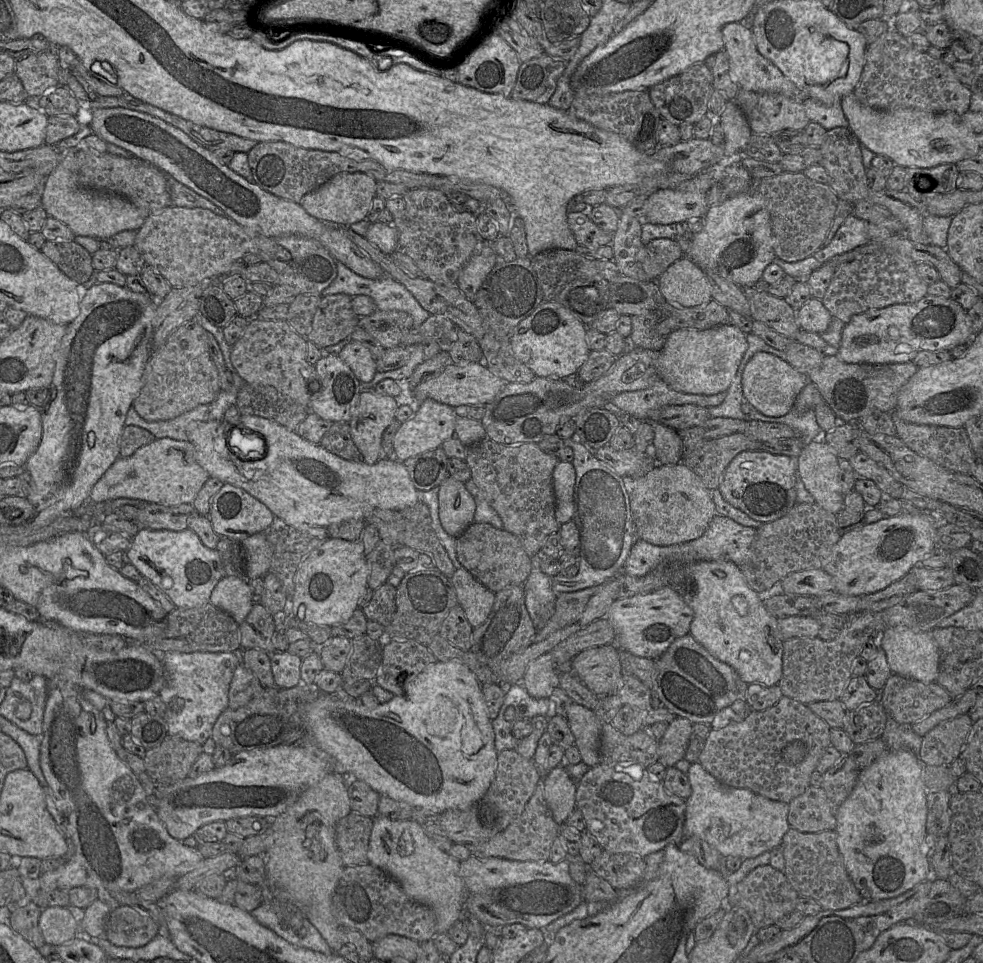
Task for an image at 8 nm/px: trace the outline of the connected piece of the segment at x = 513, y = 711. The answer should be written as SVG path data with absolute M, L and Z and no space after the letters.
M522 684L506 686L499 715L492 720L499 748L497 752L517 747L519 740L513 736L513 727L516 722L532 719L535 716L546 716L549 719L555 715L557 714L549 699L537 699L530 696Z

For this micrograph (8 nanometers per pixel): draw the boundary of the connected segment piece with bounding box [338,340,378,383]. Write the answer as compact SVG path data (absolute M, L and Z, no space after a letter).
M350 340L338 354L353 371L360 382L371 381L377 371L375 360L369 349L360 342Z

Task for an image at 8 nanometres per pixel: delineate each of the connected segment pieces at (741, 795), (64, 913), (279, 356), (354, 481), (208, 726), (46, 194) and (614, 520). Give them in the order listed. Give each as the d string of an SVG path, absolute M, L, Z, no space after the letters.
M692 763L687 772L691 794L686 799L684 837L698 837L715 848L722 857L754 858L780 846L784 834L790 829L787 816L789 803L773 801L747 789L723 785L708 773L699 763Z
M68 907L43 909L38 925L45 943L55 947L72 941L79 933L77 919Z
M249 319L240 339L231 347L231 363L245 383L273 386L295 403L308 408L312 393L308 384L318 380L314 365L307 361L307 339L285 320Z
M241 415L240 428L259 435L264 441L262 457L242 459L232 453L227 445L228 427L222 420L192 422L187 427L188 441L194 448L194 458L210 476L242 488L266 505L275 517L281 518L294 527L328 527L348 519L364 519L374 509L401 510L418 502L417 489L414 487L407 468L396 459L382 459L374 464L364 460L345 460L314 444L272 420L255 416Z
M169 651L157 655L163 663L167 677L158 696L166 705L163 718L168 736L203 744L211 738L213 726L220 714L229 707L229 688L235 668L242 663L241 651Z
M75 147L59 151L61 162L44 182L42 206L49 216L67 225L76 236L98 240L107 240L122 231L137 231L141 227L144 216L128 199L118 194L86 188L77 182L74 174Z
M576 435L564 439L573 449L572 464L576 478L573 499L573 521L579 534L578 573L565 577L560 573L551 577L555 593L576 592L603 584L620 573L632 547L638 541L636 526L630 509L629 495L623 477L616 474L606 463L597 459L593 450L583 444Z

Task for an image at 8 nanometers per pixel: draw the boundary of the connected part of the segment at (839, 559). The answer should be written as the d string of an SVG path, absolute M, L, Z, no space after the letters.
M901 514L885 517L841 536L823 569L834 581L836 592L863 596L880 591L904 577L936 547L937 528L925 517Z

